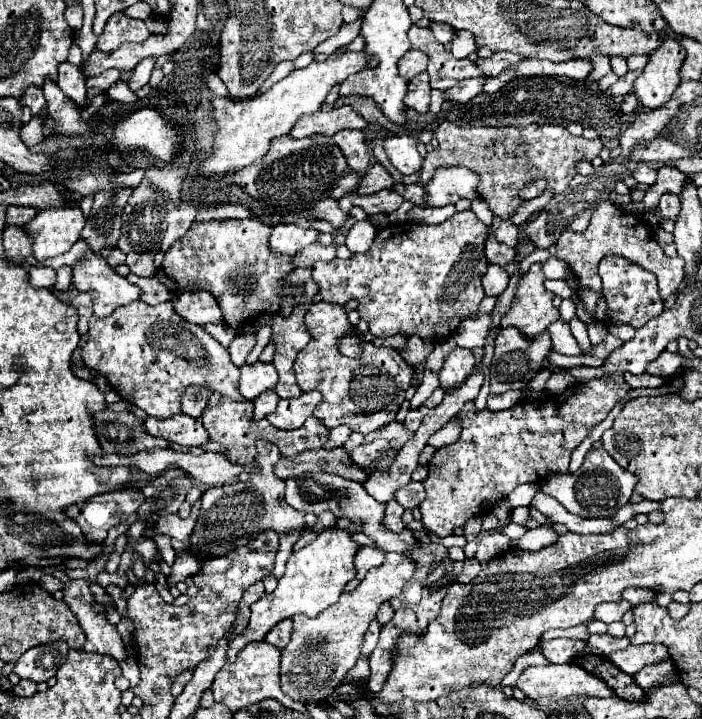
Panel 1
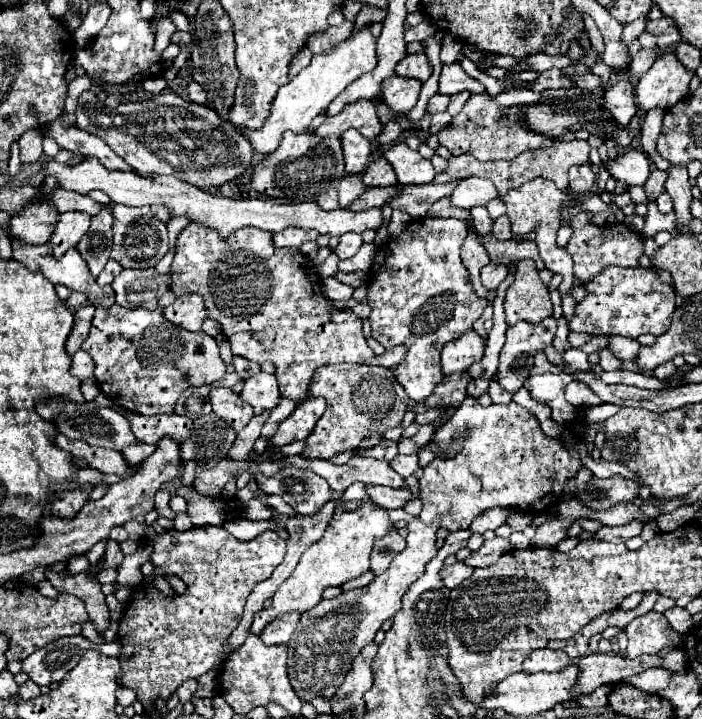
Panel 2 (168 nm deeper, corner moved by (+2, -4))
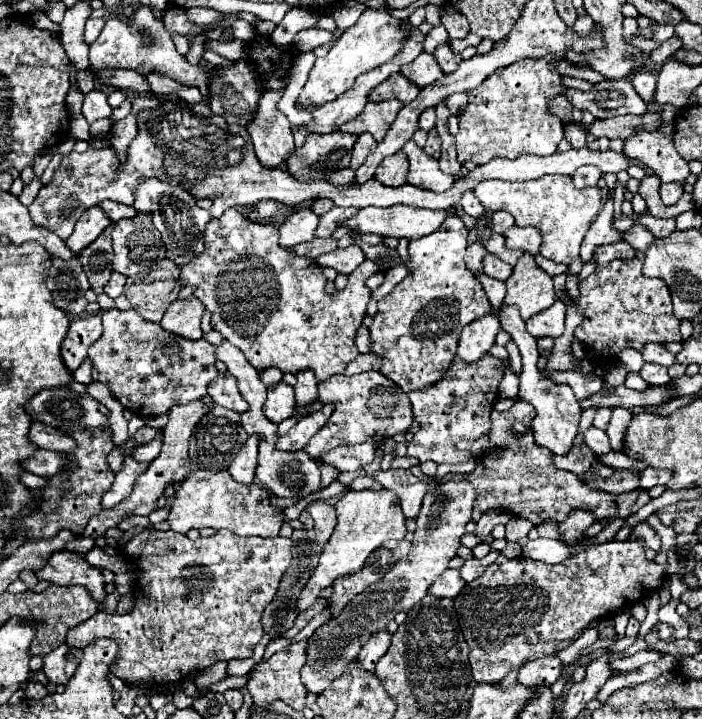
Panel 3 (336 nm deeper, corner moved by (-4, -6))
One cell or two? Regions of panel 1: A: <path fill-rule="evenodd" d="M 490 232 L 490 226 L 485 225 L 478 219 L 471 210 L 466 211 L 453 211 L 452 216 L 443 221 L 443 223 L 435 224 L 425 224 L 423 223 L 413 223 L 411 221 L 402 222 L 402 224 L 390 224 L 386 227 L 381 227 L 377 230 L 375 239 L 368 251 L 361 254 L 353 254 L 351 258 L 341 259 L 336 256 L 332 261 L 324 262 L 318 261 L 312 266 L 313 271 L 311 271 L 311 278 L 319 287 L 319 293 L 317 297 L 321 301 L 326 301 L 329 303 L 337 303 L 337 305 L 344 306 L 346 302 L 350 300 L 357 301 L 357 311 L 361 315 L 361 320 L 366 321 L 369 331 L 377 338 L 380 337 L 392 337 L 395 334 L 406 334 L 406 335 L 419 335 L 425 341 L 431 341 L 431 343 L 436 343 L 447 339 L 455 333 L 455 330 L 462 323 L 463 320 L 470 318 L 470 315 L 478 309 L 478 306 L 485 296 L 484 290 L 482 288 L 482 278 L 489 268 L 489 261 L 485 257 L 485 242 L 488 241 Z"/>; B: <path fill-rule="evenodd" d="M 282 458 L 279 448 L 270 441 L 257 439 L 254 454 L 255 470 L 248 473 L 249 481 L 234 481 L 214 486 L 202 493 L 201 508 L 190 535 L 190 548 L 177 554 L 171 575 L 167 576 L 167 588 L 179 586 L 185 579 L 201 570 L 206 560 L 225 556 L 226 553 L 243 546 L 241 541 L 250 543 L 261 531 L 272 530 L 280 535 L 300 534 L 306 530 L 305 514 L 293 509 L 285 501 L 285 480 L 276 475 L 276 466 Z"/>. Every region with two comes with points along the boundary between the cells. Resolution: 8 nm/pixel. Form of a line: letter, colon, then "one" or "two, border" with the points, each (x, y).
A: one
B: one

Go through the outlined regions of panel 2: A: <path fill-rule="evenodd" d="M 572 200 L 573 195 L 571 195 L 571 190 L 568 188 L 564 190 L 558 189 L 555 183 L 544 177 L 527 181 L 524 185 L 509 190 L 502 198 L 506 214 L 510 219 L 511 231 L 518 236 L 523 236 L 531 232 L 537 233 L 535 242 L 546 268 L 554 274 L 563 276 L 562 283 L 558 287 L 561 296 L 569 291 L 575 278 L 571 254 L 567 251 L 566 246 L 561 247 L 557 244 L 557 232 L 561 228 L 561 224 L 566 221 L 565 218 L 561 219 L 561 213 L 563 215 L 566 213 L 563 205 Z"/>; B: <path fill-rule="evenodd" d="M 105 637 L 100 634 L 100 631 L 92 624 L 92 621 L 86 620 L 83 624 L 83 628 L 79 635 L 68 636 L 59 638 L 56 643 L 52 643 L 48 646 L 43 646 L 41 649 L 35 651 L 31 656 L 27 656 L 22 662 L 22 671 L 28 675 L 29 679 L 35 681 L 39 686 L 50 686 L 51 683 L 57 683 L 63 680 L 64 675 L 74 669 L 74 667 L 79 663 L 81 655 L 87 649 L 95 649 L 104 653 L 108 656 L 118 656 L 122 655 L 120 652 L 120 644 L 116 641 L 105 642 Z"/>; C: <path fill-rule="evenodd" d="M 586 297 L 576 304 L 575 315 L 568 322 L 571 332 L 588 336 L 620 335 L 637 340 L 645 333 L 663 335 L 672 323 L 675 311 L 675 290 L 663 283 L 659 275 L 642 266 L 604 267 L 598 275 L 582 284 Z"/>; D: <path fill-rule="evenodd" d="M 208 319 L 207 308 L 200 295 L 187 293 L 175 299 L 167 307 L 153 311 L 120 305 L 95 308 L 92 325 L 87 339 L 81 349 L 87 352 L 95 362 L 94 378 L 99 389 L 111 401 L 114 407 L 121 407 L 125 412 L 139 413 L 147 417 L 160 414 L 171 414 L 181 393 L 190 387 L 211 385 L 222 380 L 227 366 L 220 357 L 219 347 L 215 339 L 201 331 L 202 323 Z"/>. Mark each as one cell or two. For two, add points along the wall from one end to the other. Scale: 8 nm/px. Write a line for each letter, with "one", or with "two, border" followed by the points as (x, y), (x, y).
A: one
B: two, border (80, 634), (95, 643), (105, 642)
C: one
D: two, border (162, 308), (162, 315), (173, 324), (188, 331), (200, 330)

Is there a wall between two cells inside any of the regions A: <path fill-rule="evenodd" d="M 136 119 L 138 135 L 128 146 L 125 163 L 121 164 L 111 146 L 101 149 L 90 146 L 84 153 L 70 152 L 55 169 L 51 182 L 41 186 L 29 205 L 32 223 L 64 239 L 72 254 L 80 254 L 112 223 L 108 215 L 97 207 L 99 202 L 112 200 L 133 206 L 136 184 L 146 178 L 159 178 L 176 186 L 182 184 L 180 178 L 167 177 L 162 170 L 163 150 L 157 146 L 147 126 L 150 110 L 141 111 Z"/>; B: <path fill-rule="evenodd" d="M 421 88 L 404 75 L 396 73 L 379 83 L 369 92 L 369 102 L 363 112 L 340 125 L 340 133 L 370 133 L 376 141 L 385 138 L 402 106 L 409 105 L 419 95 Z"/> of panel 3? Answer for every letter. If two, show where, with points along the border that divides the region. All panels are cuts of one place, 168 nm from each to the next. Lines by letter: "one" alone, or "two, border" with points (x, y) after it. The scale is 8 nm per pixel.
A: two, border (96, 206), (88, 208), (79, 217), (72, 228), (72, 232), (65, 240)
B: two, border (369, 101), (395, 99), (402, 105)

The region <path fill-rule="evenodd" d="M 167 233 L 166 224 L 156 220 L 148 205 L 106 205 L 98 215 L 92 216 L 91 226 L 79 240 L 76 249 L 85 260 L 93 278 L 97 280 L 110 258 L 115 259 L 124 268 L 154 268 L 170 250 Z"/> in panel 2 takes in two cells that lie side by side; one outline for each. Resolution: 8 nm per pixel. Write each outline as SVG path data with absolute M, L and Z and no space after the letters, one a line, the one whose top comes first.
M112 204L113 242L110 258L115 259L124 268L147 269L155 267L163 259L169 248L168 230L166 224L156 220L150 211L150 206L126 206Z
M106 205L98 215L92 216L91 226L76 247L96 280L110 259L113 242L111 208L111 205Z

